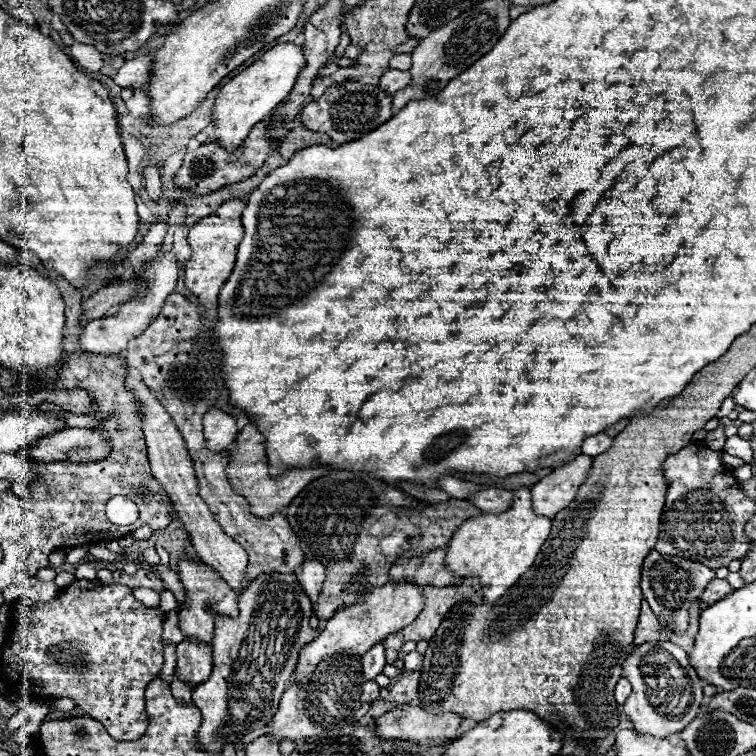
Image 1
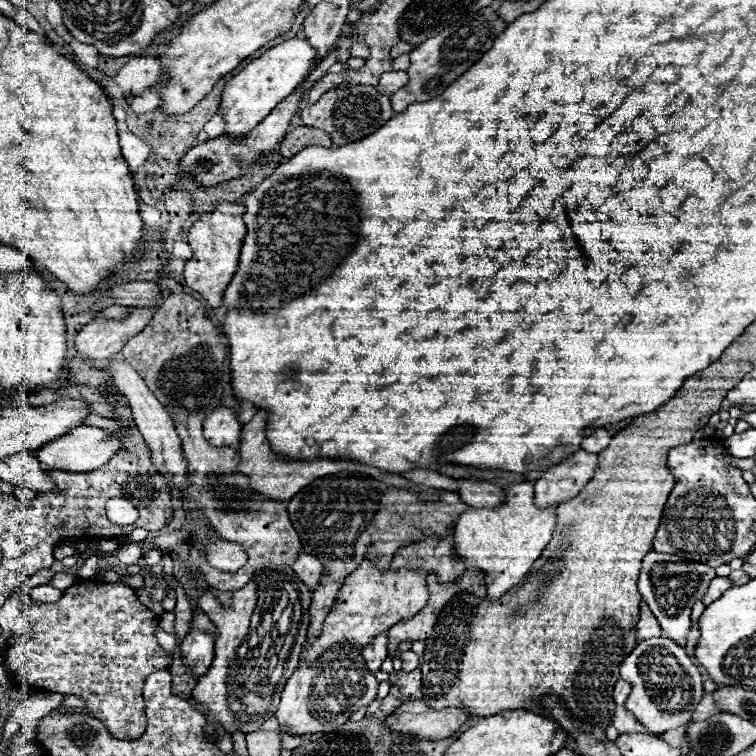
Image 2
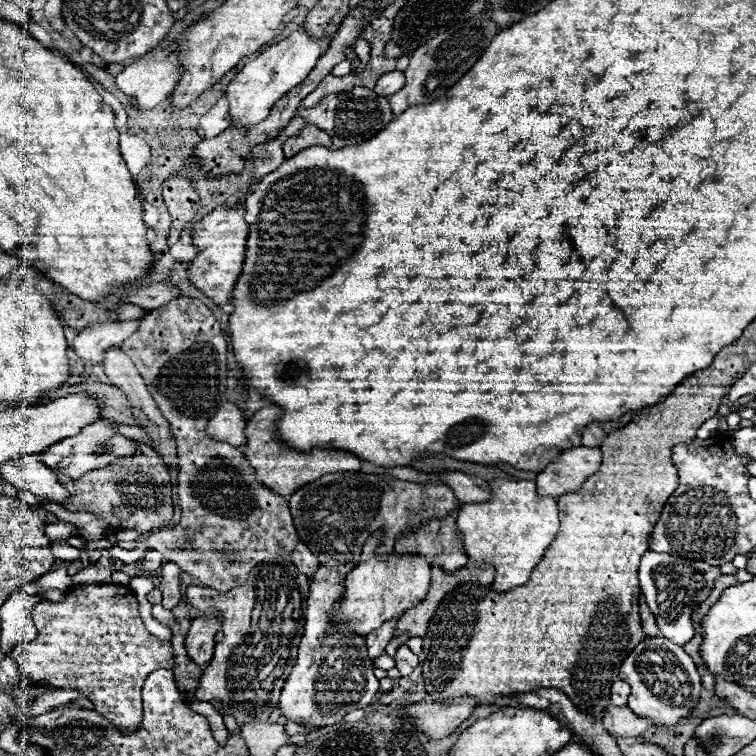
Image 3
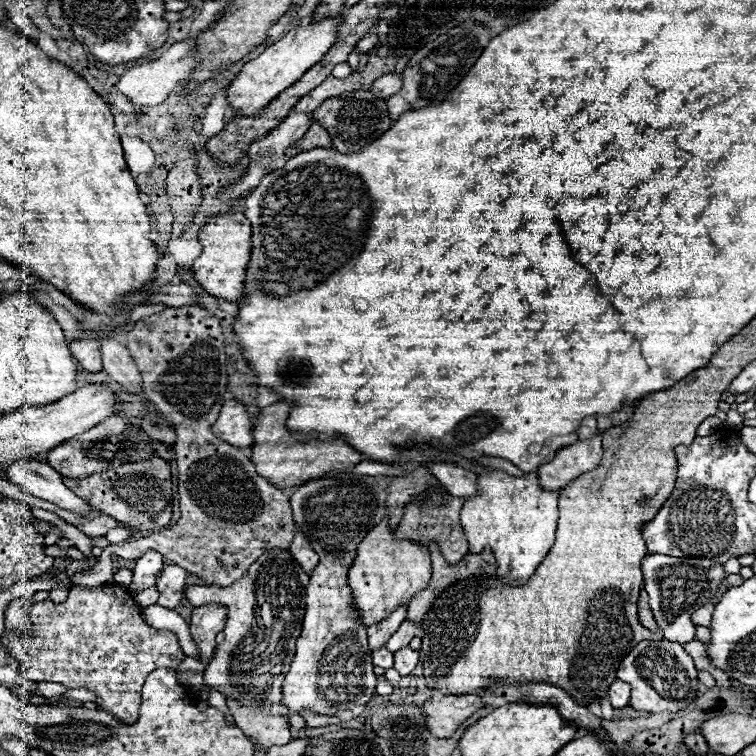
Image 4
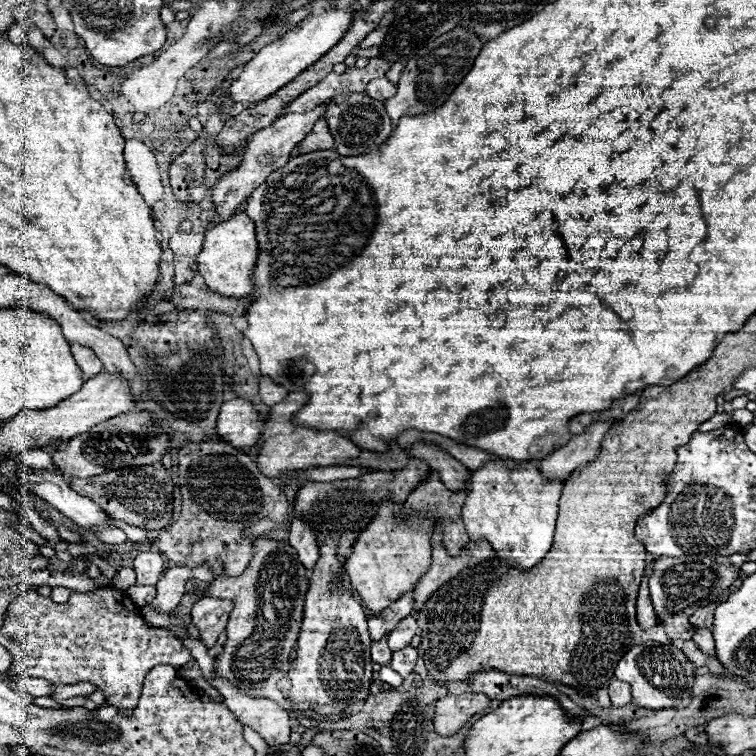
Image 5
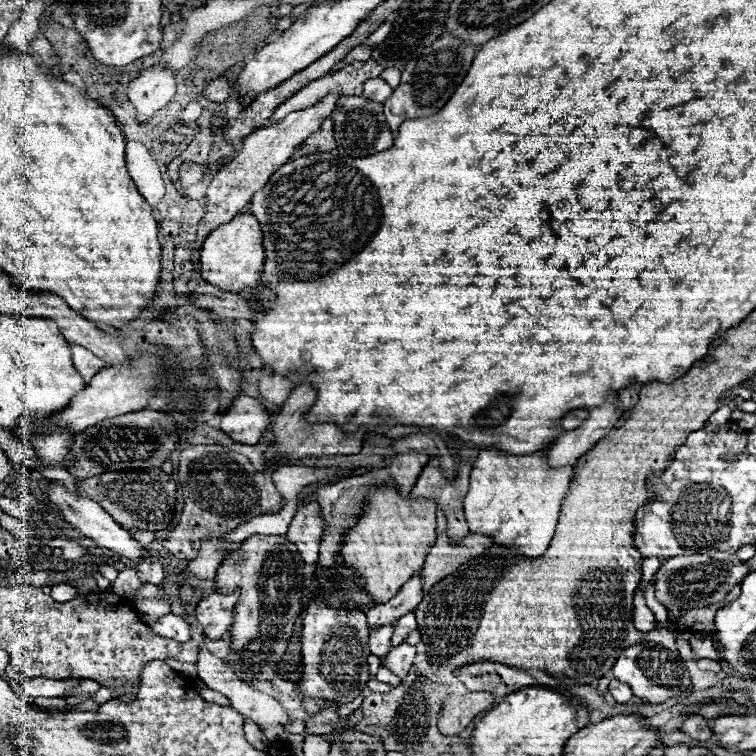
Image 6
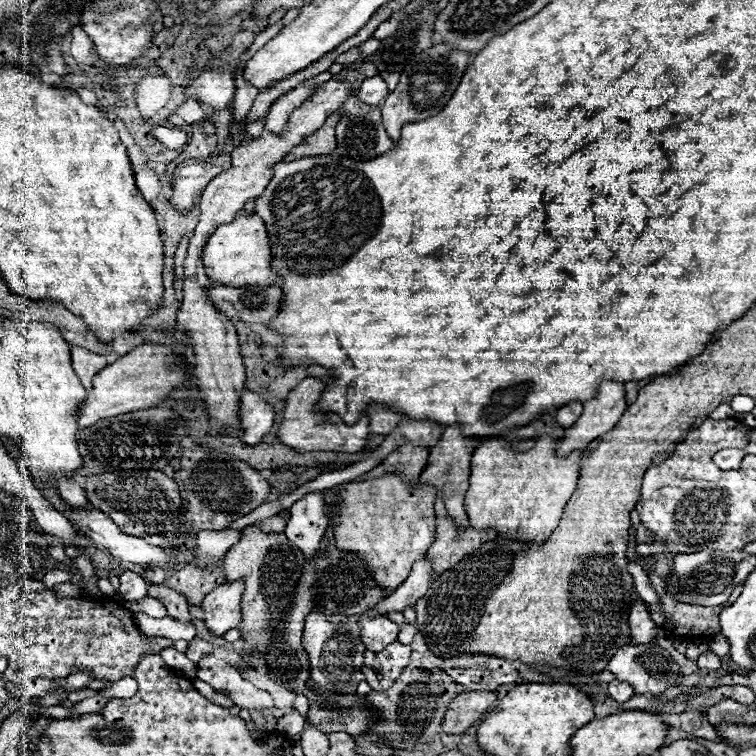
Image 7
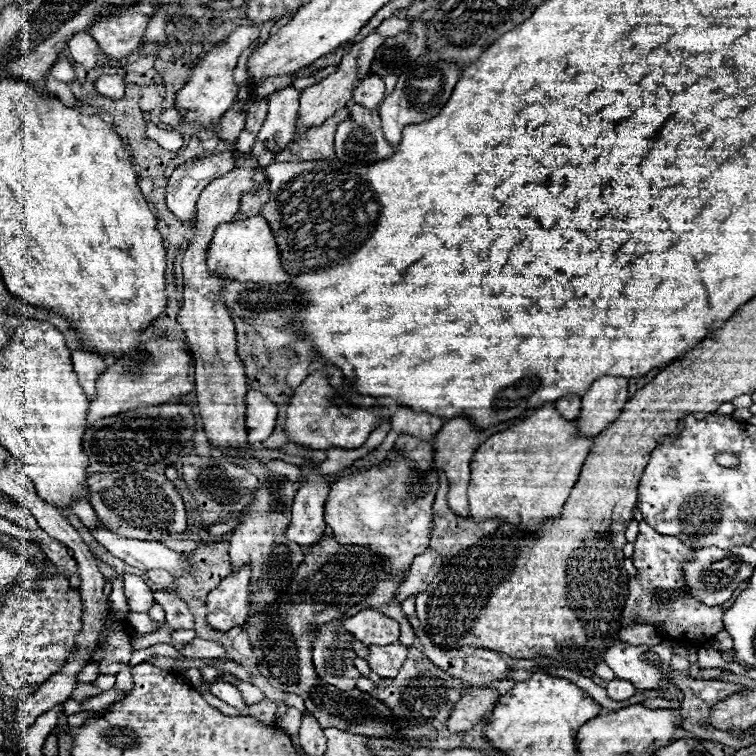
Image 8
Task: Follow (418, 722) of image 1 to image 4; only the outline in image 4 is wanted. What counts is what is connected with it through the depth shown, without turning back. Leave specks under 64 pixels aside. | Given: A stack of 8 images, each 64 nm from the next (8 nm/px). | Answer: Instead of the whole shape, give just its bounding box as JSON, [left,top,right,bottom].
[424,694,484,738]

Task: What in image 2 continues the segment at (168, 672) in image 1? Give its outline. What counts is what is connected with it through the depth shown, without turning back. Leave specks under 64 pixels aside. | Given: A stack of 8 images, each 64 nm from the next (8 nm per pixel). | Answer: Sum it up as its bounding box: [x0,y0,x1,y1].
[156,626,176,656]

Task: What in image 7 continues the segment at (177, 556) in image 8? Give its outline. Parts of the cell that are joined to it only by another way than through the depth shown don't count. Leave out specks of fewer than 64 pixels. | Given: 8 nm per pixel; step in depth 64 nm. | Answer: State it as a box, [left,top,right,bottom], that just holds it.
[68,504,170,566]

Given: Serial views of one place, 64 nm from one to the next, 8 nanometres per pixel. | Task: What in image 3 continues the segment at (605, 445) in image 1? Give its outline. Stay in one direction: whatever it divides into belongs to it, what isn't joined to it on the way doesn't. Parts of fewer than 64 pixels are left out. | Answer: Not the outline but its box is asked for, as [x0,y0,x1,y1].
[582,422,606,448]

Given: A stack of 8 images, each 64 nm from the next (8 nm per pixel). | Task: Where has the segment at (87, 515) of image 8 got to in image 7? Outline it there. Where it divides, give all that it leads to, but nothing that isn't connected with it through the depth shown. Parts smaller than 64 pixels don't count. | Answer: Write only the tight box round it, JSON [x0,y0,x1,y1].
[58,478,88,506]

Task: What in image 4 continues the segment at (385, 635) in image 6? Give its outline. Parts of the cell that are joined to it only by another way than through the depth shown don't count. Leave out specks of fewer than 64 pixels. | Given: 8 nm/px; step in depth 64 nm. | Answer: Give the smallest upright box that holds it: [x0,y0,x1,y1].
[372,648,394,670]

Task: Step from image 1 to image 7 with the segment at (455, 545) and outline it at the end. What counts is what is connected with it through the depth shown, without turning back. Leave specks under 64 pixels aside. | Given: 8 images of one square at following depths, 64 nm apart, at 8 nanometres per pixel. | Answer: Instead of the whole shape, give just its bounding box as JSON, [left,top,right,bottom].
[464,416,582,546]

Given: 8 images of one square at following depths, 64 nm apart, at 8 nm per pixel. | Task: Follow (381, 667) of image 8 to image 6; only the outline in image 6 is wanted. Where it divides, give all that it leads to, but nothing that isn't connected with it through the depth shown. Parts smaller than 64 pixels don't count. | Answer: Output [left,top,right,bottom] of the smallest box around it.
[382,644,416,678]

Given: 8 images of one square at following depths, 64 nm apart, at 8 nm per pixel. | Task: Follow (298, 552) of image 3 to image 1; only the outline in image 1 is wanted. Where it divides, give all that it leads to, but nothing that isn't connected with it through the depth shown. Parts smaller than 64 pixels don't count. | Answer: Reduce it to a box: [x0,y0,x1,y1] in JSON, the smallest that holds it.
[296,560,324,606]

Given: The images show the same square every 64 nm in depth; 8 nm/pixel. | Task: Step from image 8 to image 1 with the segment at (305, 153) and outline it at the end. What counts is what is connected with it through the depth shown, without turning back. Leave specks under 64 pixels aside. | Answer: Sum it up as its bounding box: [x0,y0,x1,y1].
[278,128,336,160]

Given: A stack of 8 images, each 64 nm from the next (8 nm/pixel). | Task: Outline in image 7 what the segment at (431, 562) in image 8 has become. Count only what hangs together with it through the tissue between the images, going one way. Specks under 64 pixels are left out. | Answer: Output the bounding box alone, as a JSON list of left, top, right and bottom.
[368,558,432,618]

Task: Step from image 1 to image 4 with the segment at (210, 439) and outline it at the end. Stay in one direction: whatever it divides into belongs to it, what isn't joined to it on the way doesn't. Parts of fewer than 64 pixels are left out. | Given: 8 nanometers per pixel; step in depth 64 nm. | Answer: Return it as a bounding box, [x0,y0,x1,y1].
[212,400,254,448]

